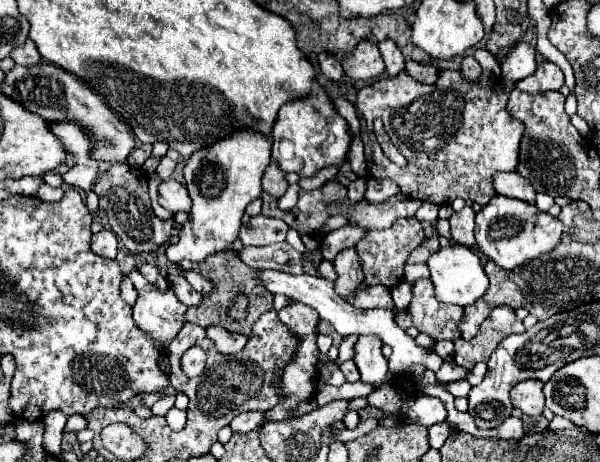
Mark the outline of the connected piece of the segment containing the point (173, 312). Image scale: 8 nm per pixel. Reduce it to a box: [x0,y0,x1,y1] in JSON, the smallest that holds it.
[131,271,187,351]

